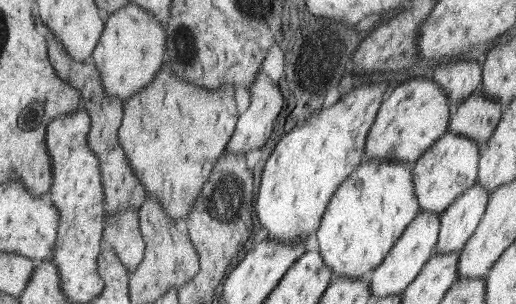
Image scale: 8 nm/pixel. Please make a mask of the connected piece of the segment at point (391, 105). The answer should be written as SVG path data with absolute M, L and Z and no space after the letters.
M424 76L414 79L403 77L380 107L374 126L367 136L365 160L396 159L414 166L424 151L433 146L445 133L450 115L447 96L437 83L427 80Z

